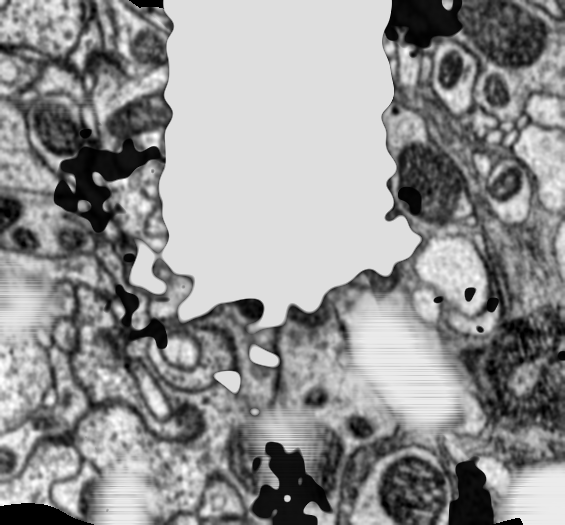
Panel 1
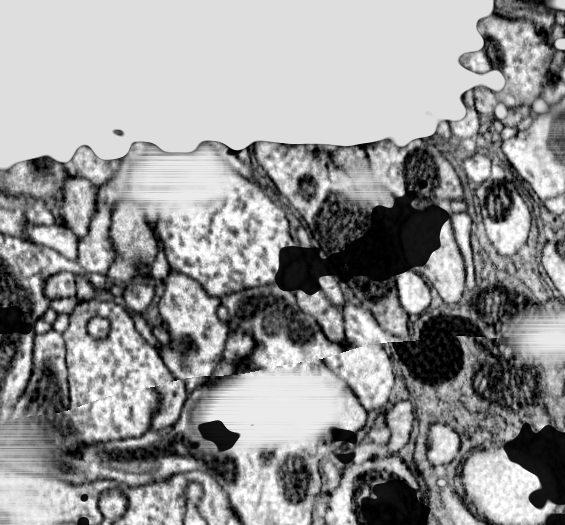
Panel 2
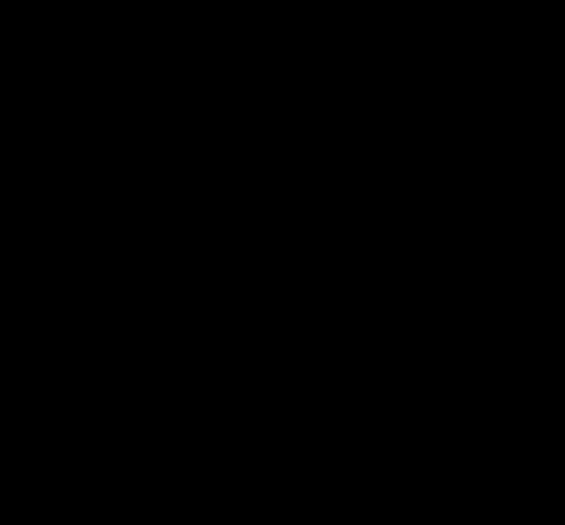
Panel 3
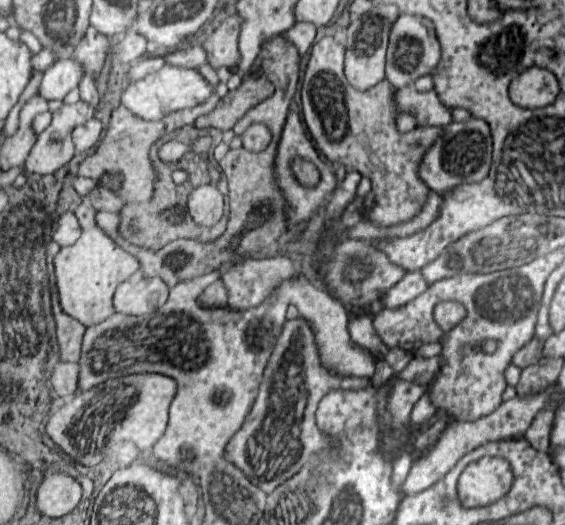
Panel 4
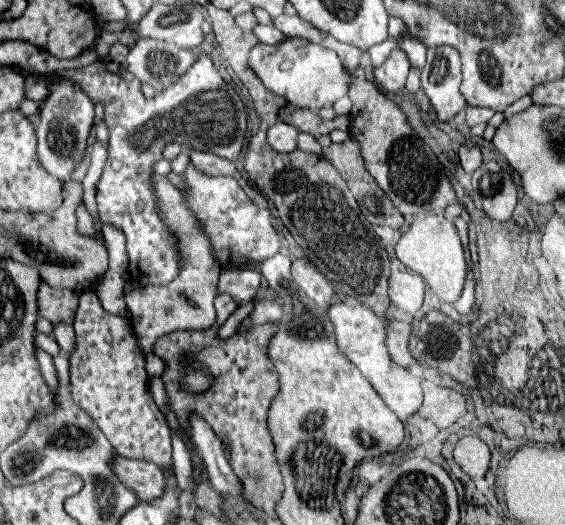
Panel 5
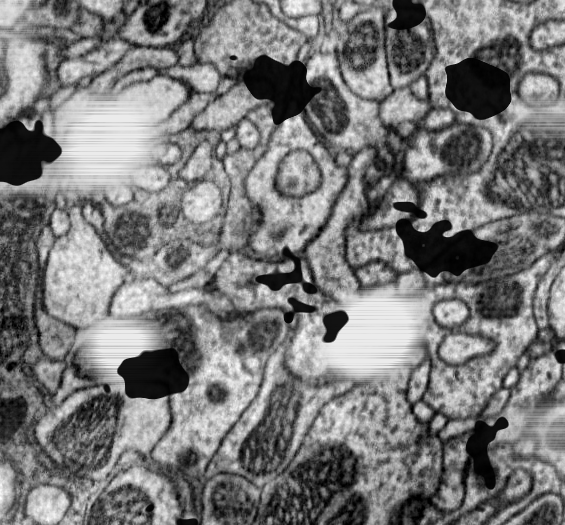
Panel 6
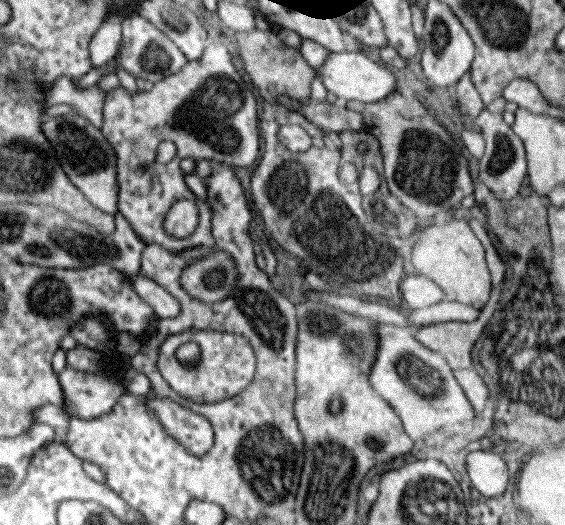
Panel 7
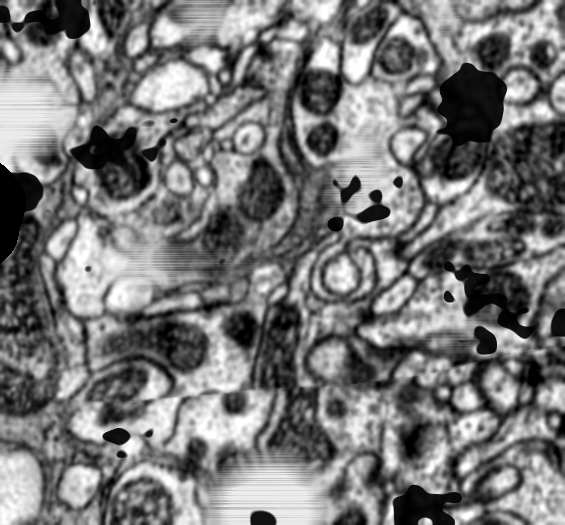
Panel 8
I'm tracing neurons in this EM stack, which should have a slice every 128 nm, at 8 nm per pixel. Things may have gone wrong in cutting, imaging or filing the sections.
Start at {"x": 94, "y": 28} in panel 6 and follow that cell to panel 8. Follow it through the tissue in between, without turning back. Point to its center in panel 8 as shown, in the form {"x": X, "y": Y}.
{"x": 83, "y": 74}

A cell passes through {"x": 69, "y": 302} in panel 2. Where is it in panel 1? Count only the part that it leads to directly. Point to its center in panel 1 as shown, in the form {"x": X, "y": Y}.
{"x": 64, "y": 335}

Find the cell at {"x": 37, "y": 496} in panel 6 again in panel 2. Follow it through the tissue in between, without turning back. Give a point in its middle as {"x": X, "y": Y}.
{"x": 442, "y": 443}

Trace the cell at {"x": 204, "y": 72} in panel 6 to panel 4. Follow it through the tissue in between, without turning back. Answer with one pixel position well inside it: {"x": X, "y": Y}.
{"x": 196, "y": 57}

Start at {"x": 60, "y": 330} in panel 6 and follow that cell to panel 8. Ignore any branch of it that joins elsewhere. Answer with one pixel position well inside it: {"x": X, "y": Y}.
{"x": 72, "y": 330}

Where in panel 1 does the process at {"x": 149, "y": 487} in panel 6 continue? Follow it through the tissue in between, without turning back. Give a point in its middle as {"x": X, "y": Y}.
{"x": 370, "y": 514}

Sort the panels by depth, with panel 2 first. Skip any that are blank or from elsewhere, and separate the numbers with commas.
2, 5, 1, 7, 8, 4, 6

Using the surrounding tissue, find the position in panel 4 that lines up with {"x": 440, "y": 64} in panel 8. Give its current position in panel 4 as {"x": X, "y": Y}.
{"x": 452, "y": 64}

